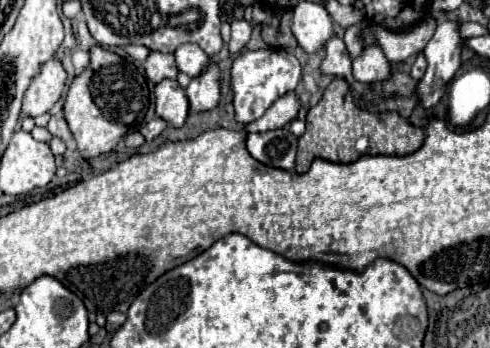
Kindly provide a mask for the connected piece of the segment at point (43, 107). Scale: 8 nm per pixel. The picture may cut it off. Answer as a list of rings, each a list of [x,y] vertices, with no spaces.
[[[51,58],[47,64],[43,64],[39,76],[33,78],[33,82],[23,98],[21,116],[37,118],[37,116],[49,112],[51,106],[59,100],[65,80],[67,80],[67,74],[57,58]]]

